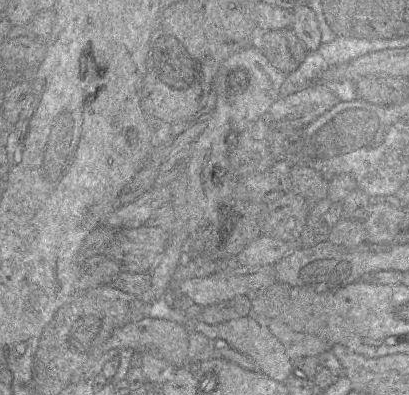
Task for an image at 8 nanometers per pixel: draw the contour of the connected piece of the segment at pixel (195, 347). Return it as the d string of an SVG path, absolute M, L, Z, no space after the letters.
M190 331L188 363L212 359L234 362L248 370L259 370L253 359L228 346L224 341L210 339L197 331Z

